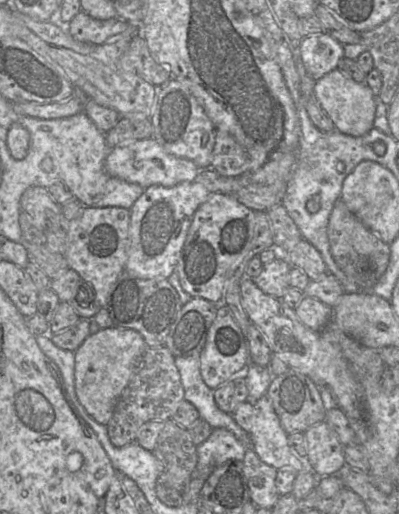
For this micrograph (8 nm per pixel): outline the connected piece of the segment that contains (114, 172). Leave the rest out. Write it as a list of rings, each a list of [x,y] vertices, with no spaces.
[[[153,137],[111,148],[105,160],[105,170],[113,177],[138,184],[143,188],[153,185],[172,187],[182,182],[195,181],[200,171],[193,161],[166,152]]]

